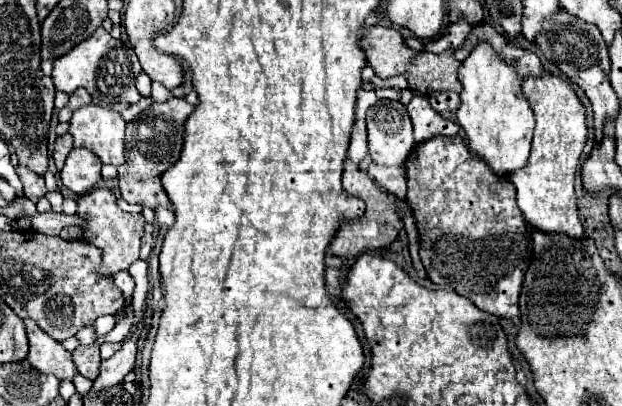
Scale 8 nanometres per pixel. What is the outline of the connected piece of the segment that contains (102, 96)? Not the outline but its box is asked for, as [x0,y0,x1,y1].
[51,28,141,106]

